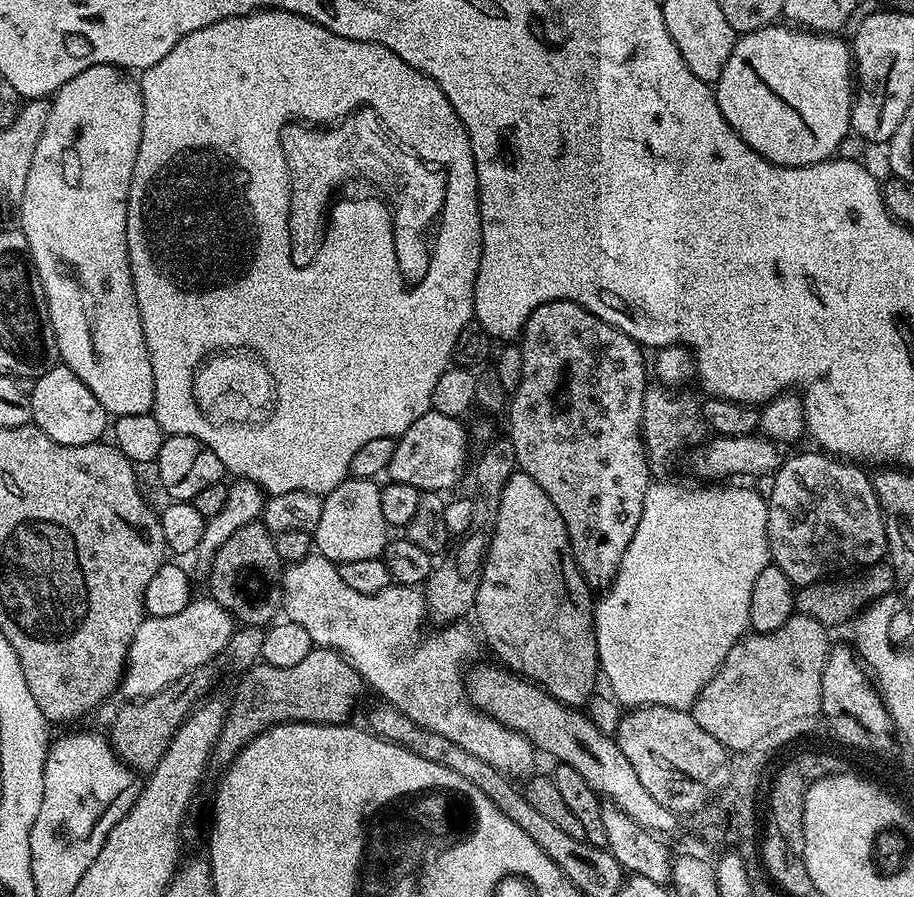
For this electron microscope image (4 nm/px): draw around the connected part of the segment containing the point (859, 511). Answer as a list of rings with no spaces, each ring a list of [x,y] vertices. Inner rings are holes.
[[[820,450],[800,452],[783,461],[772,480],[768,501],[768,550],[771,563],[777,564],[794,586],[812,584],[816,580],[843,573],[865,564],[878,564],[889,551],[884,529],[884,511],[878,506],[869,473],[859,463],[829,456]]]

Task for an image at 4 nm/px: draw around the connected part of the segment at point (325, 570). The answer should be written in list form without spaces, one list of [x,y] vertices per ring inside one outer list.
[[[313,554],[304,556],[301,560],[291,561],[281,571],[280,603],[283,615],[290,622],[302,626],[302,630],[310,634],[315,647],[329,648],[340,653],[344,661],[358,673],[361,681],[367,687],[369,684],[380,695],[377,697],[381,701],[402,710],[402,714],[418,722],[418,726],[426,726],[426,730],[434,730],[434,734],[442,734],[442,738],[450,738],[450,742],[462,746],[462,750],[474,754],[474,758],[482,758],[482,762],[486,762],[503,776],[517,778],[516,776],[525,775],[524,777],[527,777],[533,771],[531,768],[536,764],[538,753],[532,743],[522,734],[505,728],[493,716],[487,716],[480,709],[475,708],[466,695],[468,660],[477,659],[475,658],[477,633],[473,625],[471,623],[468,625],[468,622],[445,624],[437,631],[440,632],[437,636],[424,636],[420,640],[420,627],[426,624],[426,609],[424,593],[419,587],[390,586],[382,590],[379,596],[358,594],[358,590],[350,590],[350,586],[342,582],[337,565],[325,556]]]

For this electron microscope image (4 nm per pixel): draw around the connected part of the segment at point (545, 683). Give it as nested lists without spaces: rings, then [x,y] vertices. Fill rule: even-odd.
[[[519,470],[512,472],[506,482],[506,486],[502,486],[502,490],[500,491],[500,501],[498,502],[498,518],[496,519],[496,525],[492,527],[492,535],[488,541],[488,554],[484,557],[484,569],[482,570],[482,578],[480,579],[480,585],[478,586],[478,594],[476,595],[476,606],[474,609],[474,617],[476,616],[475,623],[478,625],[480,623],[479,631],[482,633],[484,631],[484,636],[488,639],[488,644],[492,647],[492,652],[497,661],[503,667],[513,671],[518,676],[523,676],[525,680],[532,681],[533,684],[539,686],[539,688],[545,688],[547,692],[551,694],[554,698],[558,698],[558,702],[562,702],[563,704],[568,704],[572,708],[583,709],[585,705],[588,703],[588,699],[594,695],[597,691],[596,688],[596,676],[598,680],[598,673],[600,672],[600,659],[598,658],[598,646],[596,645],[596,627],[594,626],[594,622],[592,621],[592,617],[594,615],[594,592],[593,589],[588,587],[588,583],[584,580],[584,575],[580,573],[580,567],[577,566],[576,560],[572,557],[572,547],[570,546],[570,538],[568,537],[568,531],[566,530],[566,526],[562,522],[562,514],[558,514],[558,510],[554,506],[554,502],[550,502],[550,498],[546,498],[546,490],[542,490],[542,486],[538,486],[538,482],[534,482],[534,478],[530,478],[530,474],[526,474],[525,472],[521,472]]]

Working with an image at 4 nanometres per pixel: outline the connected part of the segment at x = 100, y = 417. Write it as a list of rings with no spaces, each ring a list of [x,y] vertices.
[[[63,362],[35,377],[32,398],[32,419],[36,427],[62,446],[86,446],[105,439],[110,428],[110,413],[90,394],[86,382],[74,374]]]

